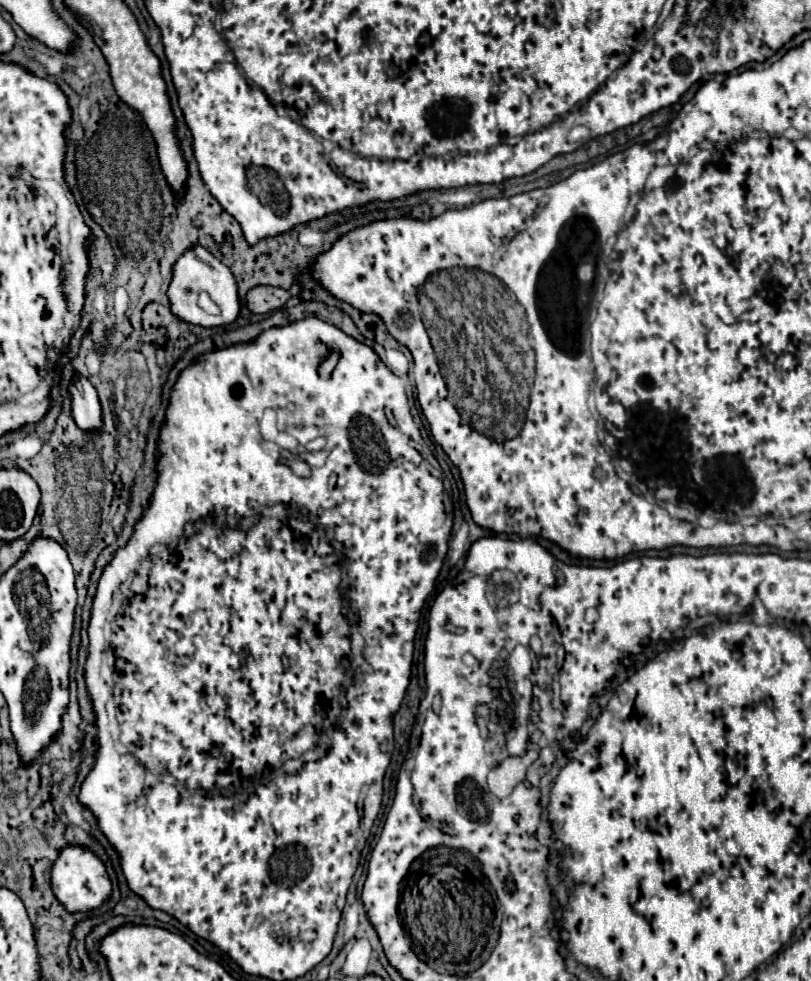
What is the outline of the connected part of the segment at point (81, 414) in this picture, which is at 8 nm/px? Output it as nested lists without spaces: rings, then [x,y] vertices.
[[[76,374],[74,382],[68,386],[72,418],[82,430],[100,430],[102,428],[102,410],[94,386],[84,376]]]

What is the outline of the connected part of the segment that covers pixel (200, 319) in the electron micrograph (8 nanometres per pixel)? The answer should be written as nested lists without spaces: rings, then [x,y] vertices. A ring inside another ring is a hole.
[[[192,246],[188,248],[184,254],[180,254],[180,258],[174,262],[172,268],[172,282],[168,286],[168,300],[170,300],[170,312],[174,316],[178,316],[184,322],[190,324],[198,324],[198,326],[206,326],[206,328],[214,328],[214,326],[224,326],[224,324],[232,324],[238,314],[240,314],[240,300],[238,300],[238,286],[236,280],[232,276],[232,272],[228,270],[228,266],[224,266],[214,254],[210,254],[206,248],[202,246]],[[200,290],[206,290],[212,300],[220,306],[222,314],[220,316],[210,316],[206,312],[202,312],[196,306],[196,296]]]

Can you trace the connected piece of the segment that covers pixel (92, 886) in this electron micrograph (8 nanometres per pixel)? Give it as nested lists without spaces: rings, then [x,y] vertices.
[[[66,846],[62,848],[52,868],[52,890],[68,912],[86,912],[98,908],[110,896],[112,884],[106,874],[104,862],[96,858],[94,852],[80,846]]]

